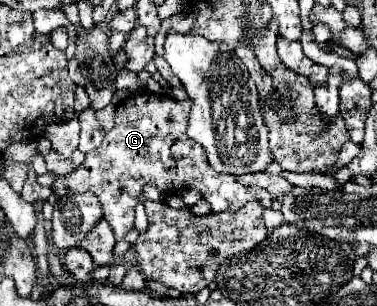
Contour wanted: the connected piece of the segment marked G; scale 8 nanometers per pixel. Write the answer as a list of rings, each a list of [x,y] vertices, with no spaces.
[[[136,92],[122,100],[116,108],[116,124],[100,148],[86,154],[86,162],[68,176],[58,176],[54,192],[58,196],[92,192],[102,204],[103,218],[114,230],[116,240],[122,240],[126,232],[134,228],[134,210],[138,196],[146,184],[154,184],[164,194],[182,194],[188,188],[196,188],[212,206],[212,212],[238,212],[246,202],[262,202],[264,208],[272,206],[270,192],[258,186],[242,186],[236,176],[218,174],[206,162],[202,146],[188,138],[188,114],[190,100],[176,102],[166,94]]]

